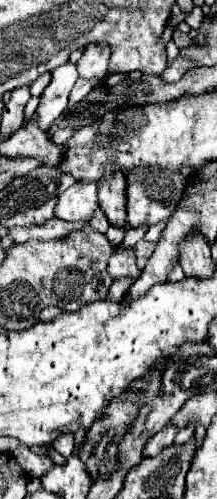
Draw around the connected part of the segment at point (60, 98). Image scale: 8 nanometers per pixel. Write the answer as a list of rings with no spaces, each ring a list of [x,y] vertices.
[[[72,62],[62,64],[60,68],[56,68],[52,72],[52,80],[46,86],[46,90],[42,92],[40,106],[38,106],[38,122],[40,122],[42,130],[48,130],[52,120],[56,120],[56,116],[62,114],[76,80],[78,80],[76,64],[72,64]]]

